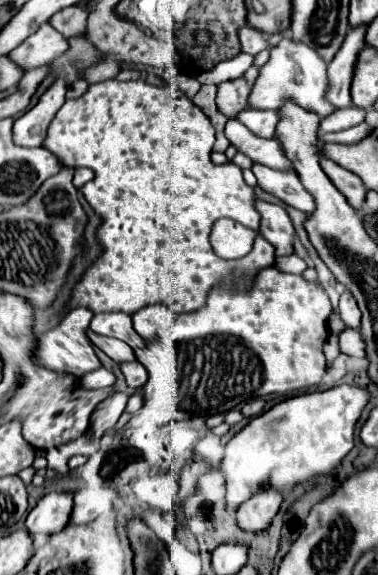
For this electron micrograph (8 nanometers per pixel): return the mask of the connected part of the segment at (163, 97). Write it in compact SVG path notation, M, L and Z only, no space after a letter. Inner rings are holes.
M104 80L90 84L84 96L66 100L48 128L44 148L54 152L64 166L94 170L94 180L80 190L104 218L98 230L104 256L76 284L70 310L86 304L92 312L138 312L150 304L166 304L174 314L196 312L206 306L208 292L222 284L226 276L244 274L244 290L248 290L254 274L274 264L274 248L260 234L256 234L252 252L240 260L222 260L210 246L210 230L218 218L234 218L256 232L260 224L254 208L254 188L244 182L236 164L218 166L210 160L214 142L214 126L208 116L174 84L154 86L146 80Z

